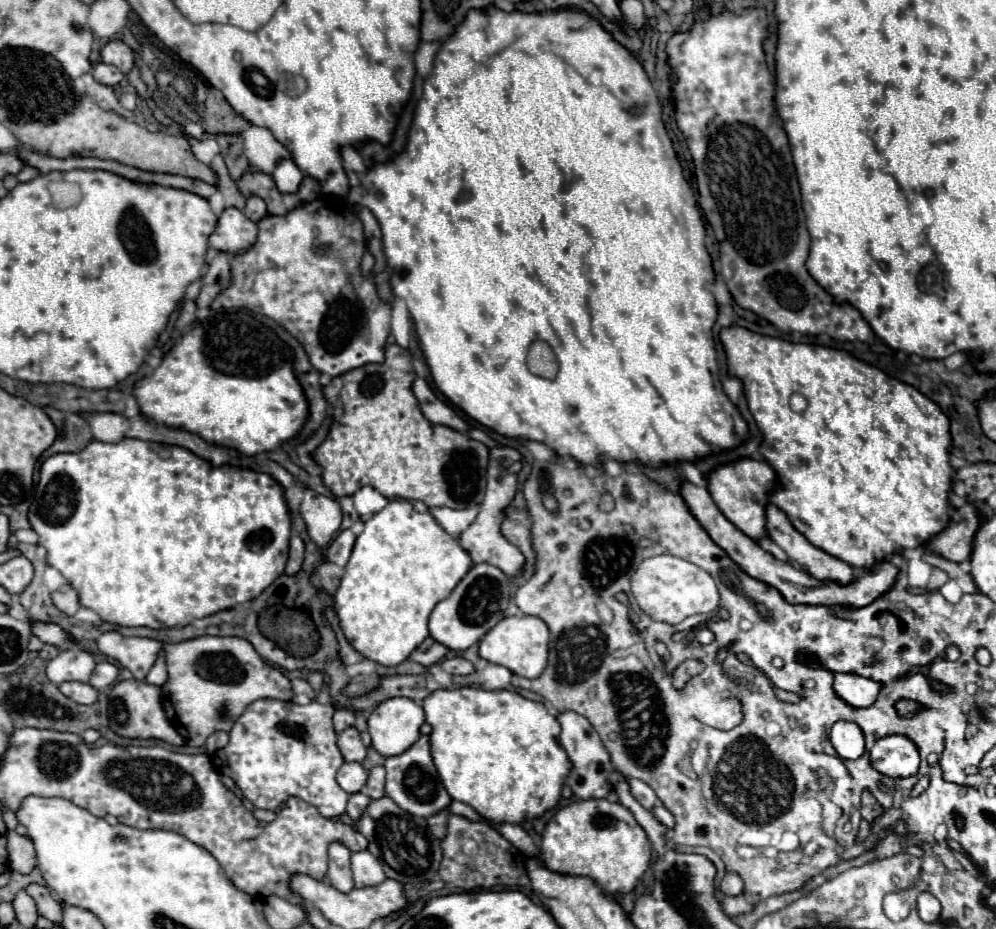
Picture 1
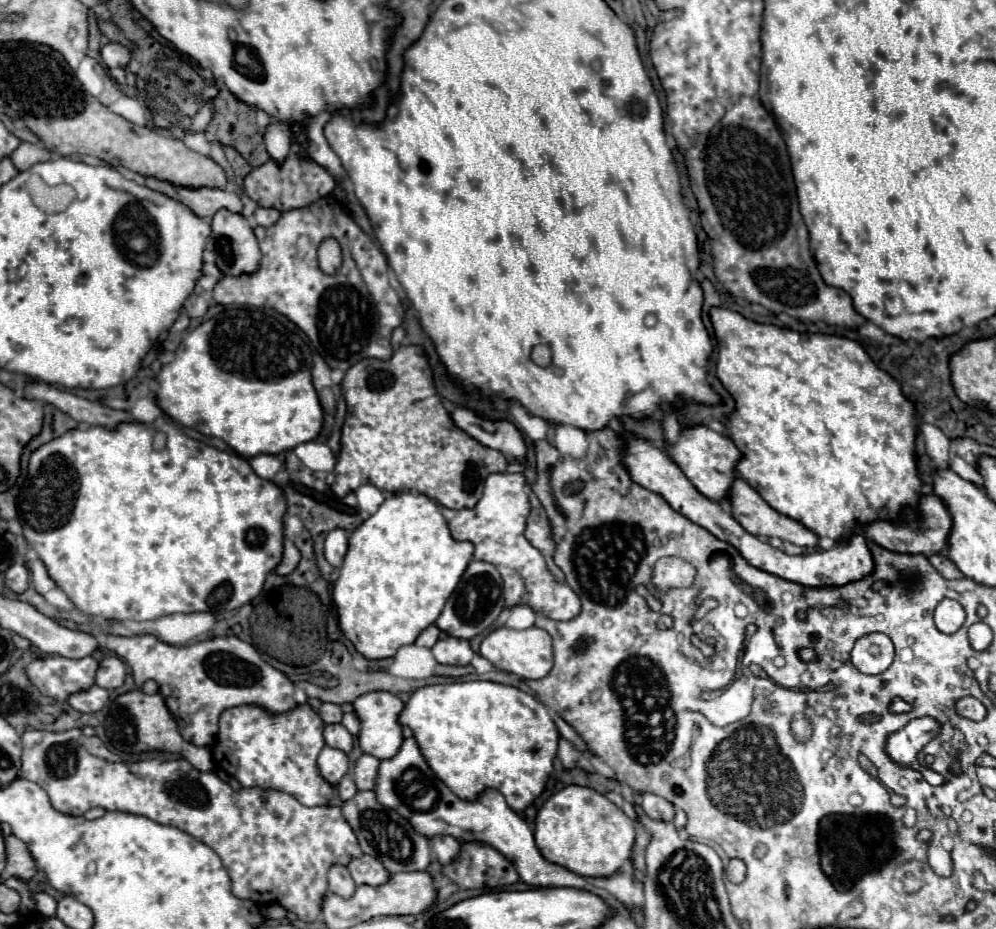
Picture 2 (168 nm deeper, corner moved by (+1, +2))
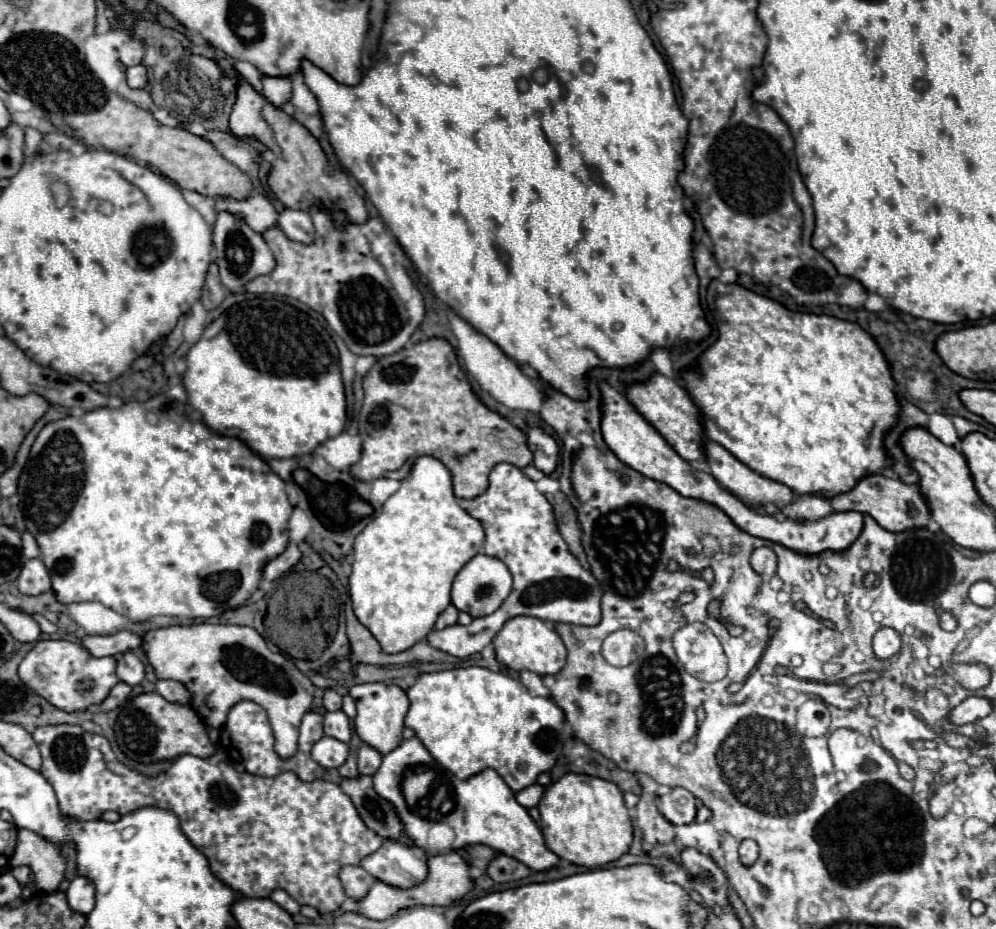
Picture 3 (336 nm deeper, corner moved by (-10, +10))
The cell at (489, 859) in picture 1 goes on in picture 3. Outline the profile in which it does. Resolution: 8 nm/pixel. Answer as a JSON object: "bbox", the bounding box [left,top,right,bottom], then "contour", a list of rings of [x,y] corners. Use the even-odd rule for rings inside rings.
{"bbox":[486,854,530,882],"contour":[[[496,854],[486,868],[486,874],[494,882],[512,882],[512,880],[526,878],[530,874],[530,868],[518,862],[516,858],[510,858],[506,854]]]}

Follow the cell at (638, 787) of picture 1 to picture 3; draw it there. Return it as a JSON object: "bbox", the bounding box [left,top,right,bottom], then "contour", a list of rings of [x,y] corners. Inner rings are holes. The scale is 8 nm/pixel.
{"bbox":[658,788,696,824],"contour":[[[674,788],[670,794],[664,794],[664,796],[658,798],[658,810],[672,824],[688,824],[696,816],[696,798],[688,790],[684,790],[684,788]]]}

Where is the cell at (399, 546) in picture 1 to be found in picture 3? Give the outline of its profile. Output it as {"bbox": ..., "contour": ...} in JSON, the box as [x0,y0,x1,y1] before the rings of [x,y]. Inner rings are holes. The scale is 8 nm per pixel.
{"bbox":[348,456,484,654],"contour":[[[422,456],[414,462],[408,478],[400,482],[400,490],[392,494],[382,512],[356,536],[354,562],[348,580],[352,608],[356,618],[366,626],[386,654],[398,654],[414,646],[432,632],[438,614],[450,604],[450,588],[454,576],[476,554],[482,552],[484,530],[466,510],[460,508],[452,492],[452,476],[448,468],[436,458]]]}

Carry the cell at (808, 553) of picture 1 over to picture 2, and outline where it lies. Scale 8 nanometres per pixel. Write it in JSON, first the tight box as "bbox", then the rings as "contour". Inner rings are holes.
{"bbox":[721,476,817,548],"contour":[[[741,476],[733,480],[731,488],[727,490],[725,498],[721,500],[721,504],[729,510],[729,514],[749,532],[749,534],[755,534],[755,536],[765,536],[765,538],[781,538],[781,540],[787,540],[787,542],[793,542],[797,546],[803,546],[803,548],[813,548],[817,544],[817,536],[807,530],[801,522],[777,512],[775,508],[771,508],[761,496],[757,490],[753,490]]]}

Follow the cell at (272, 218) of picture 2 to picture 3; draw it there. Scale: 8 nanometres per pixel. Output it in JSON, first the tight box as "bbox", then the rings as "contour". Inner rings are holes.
{"bbox":[278,208,314,242],"contour":[[[284,208],[278,214],[278,226],[280,230],[298,242],[312,242],[314,238],[314,226],[312,226],[312,218],[308,212],[304,210],[290,210]]]}

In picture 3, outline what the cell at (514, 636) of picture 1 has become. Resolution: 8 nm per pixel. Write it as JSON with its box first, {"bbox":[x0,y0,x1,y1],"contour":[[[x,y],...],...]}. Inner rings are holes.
{"bbox":[492,616,566,676],"contour":[[[516,616],[508,620],[502,626],[502,630],[496,634],[492,644],[496,650],[498,662],[512,672],[530,670],[540,676],[546,676],[546,674],[556,674],[566,662],[566,646],[562,638],[556,634],[556,630],[548,628],[546,622],[530,616]]]}

